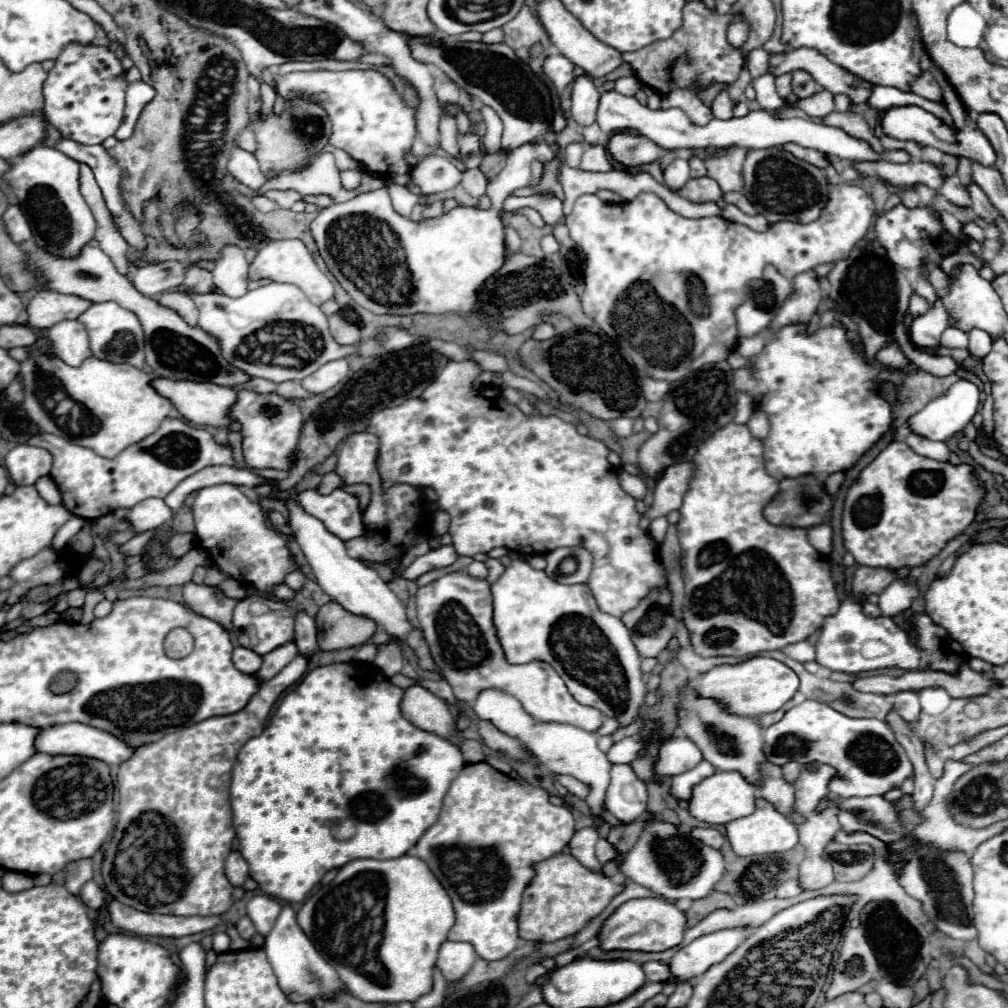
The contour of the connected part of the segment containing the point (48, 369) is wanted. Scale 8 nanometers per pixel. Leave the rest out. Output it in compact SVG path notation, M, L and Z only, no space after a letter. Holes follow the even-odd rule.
M45 331L37 333L37 341L29 347L29 353L31 355L21 361L19 369L25 393L23 409L27 417L41 431L63 437L75 445L89 447L101 457L111 459L127 449L127 445L155 433L173 407L167 397L159 395L151 387L155 377L153 373L97 357L87 357L79 367L71 367L53 355L53 347ZM61 399L67 399L69 405L59 403Z

